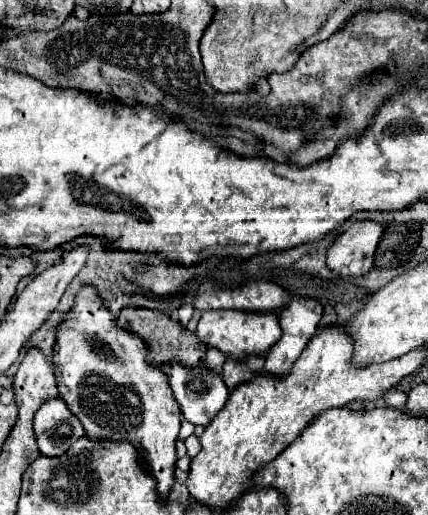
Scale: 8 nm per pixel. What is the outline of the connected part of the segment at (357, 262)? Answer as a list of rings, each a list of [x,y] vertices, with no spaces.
[[[355,221],[341,233],[327,251],[327,267],[345,277],[359,277],[373,269],[373,253],[377,249],[383,227],[373,221]]]

